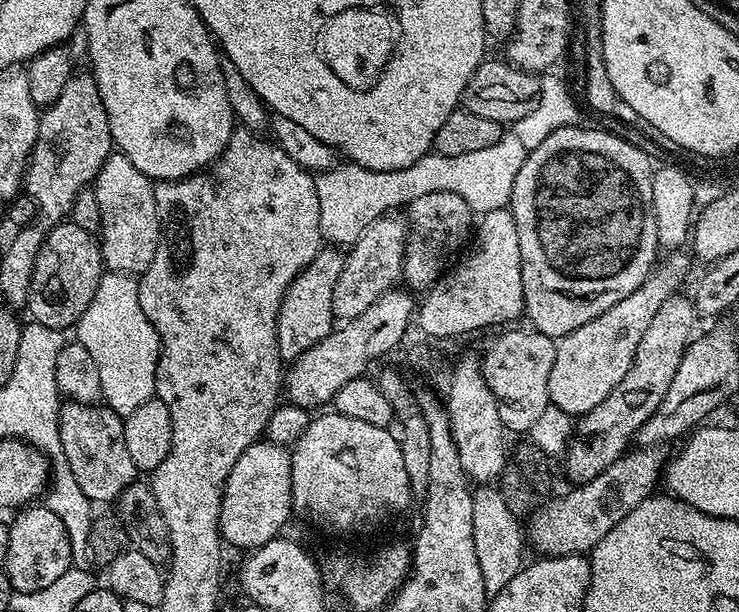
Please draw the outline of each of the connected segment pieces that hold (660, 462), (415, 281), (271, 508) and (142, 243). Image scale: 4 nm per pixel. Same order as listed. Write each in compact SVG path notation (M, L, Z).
M664 446L637 447L618 457L593 480L573 487L573 492L566 493L564 500L549 499L541 503L527 521L527 539L532 539L532 544L540 551L537 553L541 557L591 553L598 542L602 542L602 538L606 538L606 534L610 534L614 526L618 526L618 522L622 522L622 518L626 518L626 514L634 510L634 506L638 506L657 491L656 483L661 483L662 473L670 456L668 450Z
M449 192L412 196L411 202L412 224L410 220L410 231L404 241L402 280L409 284L405 284L409 289L429 290L449 271L450 265L469 243L474 232L474 213L466 198L458 198L458 194Z
M261 438L242 450L242 458L234 462L230 478L222 494L220 511L220 534L225 545L255 550L266 542L277 539L288 519L293 519L292 510L292 453L283 444L271 444Z
M116 150L106 158L104 169L96 175L94 191L98 198L98 211L102 213L98 243L105 269L109 272L125 272L130 277L143 274L150 262L154 262L161 238L153 181L142 174L142 170L138 170L130 158Z

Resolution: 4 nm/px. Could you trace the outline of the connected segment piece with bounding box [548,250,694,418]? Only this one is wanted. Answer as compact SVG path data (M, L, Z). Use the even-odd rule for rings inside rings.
M672 250L668 256L653 267L652 273L622 302L610 306L606 314L598 314L598 318L590 318L586 326L578 326L578 330L570 330L570 334L556 340L554 367L550 370L550 386L548 398L551 407L564 411L571 418L586 415L594 406L626 378L626 370L630 370L630 362L634 362L634 350L638 350L638 341L646 326L658 314L662 302L681 291L680 283L688 276L694 260L687 251Z

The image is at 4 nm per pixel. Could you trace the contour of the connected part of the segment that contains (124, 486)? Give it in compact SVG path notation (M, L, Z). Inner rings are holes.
M68 402L60 409L60 434L62 450L69 459L79 489L86 498L97 505L120 499L131 484L137 483L138 473L126 451L124 417L103 403L77 404Z

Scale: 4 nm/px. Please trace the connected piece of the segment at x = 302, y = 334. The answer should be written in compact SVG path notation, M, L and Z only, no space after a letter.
M336 246L321 247L320 253L296 277L284 295L284 301L278 314L278 350L281 361L297 360L303 352L310 350L322 338L326 338L334 330L332 299L334 298L334 282L338 282L338 274L342 274L345 253Z

